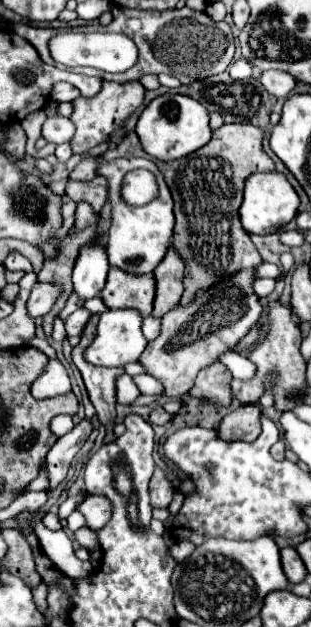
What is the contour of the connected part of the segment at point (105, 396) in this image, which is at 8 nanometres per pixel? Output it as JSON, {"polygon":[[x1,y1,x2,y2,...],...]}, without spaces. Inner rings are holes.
{"polygon":[[93,314,81,334,81,342,73,348,73,362,83,376,83,382,89,392,89,400,97,410,97,418,107,430,105,444,111,444,115,440,115,432,113,432,115,404,117,404,115,380,117,380,117,376,123,374,123,370,107,370,107,368,99,368,99,366,87,366,87,362,83,362,83,350,91,344,91,338,95,338,97,322,99,322,99,314]]}

